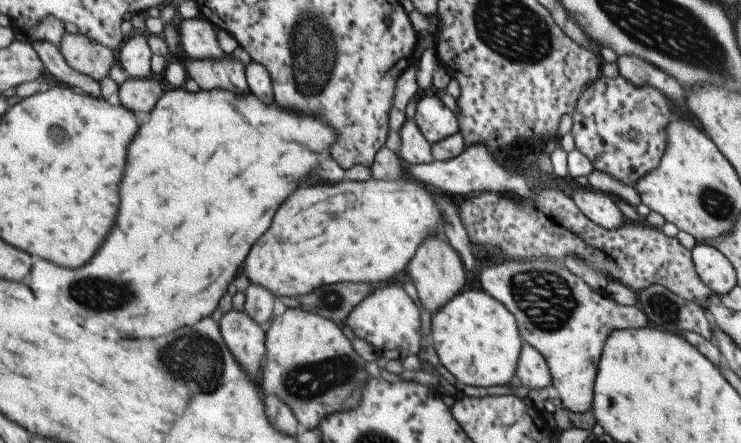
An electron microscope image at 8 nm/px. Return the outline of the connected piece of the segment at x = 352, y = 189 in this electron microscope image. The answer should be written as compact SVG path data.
M371 178L363 182L301 186L275 212L273 230L269 226L269 230L253 244L241 270L250 284L263 286L273 296L287 298L303 296L323 284L335 282L385 282L393 278L393 272L397 274L406 267L417 246L429 235L441 233L438 205L425 189L410 179L380 181Z

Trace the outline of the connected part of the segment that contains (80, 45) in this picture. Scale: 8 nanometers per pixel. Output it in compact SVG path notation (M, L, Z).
M65 32L56 48L69 68L86 74L97 82L108 76L109 67L113 64L113 52L110 48L91 42L79 32Z

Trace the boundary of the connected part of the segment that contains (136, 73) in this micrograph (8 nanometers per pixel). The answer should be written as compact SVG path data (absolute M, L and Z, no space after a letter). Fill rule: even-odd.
M141 34L128 36L123 40L123 46L119 48L118 64L132 79L152 76L149 69L150 51L148 40Z

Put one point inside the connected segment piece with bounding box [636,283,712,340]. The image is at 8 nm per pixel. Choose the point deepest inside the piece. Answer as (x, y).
(666, 311)

